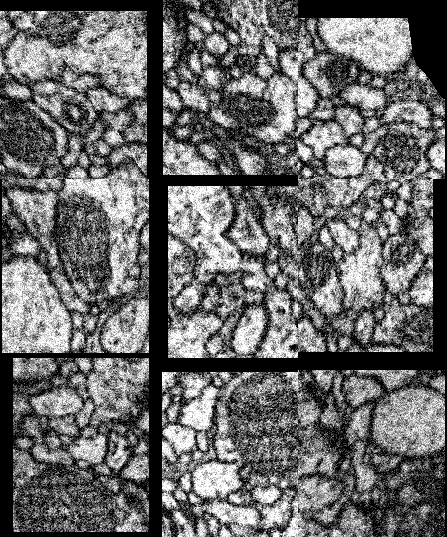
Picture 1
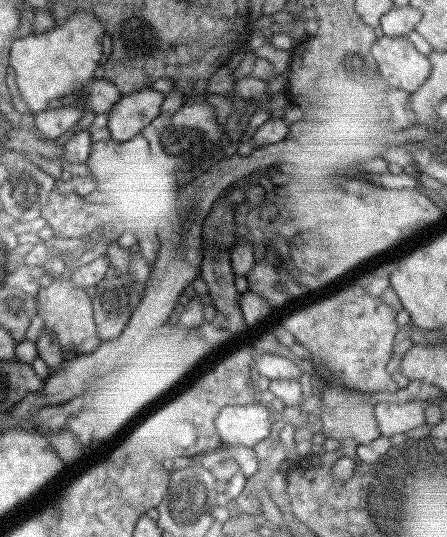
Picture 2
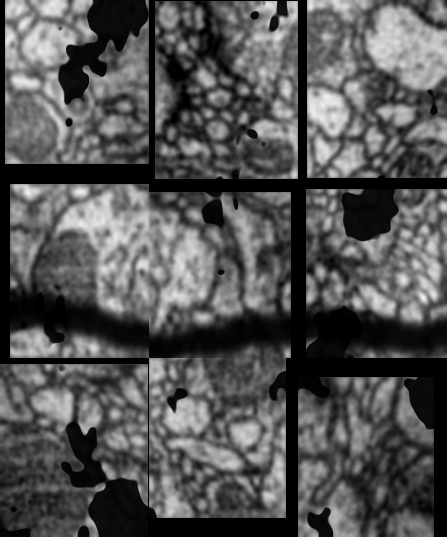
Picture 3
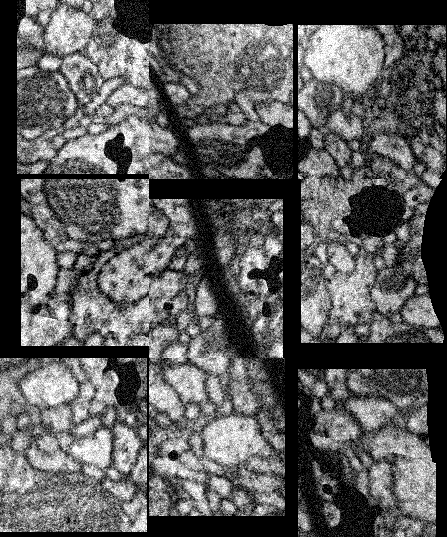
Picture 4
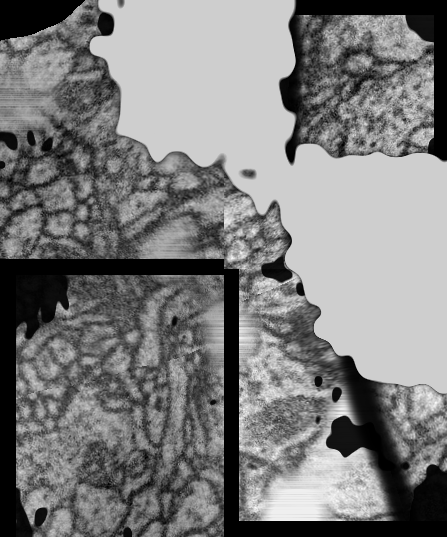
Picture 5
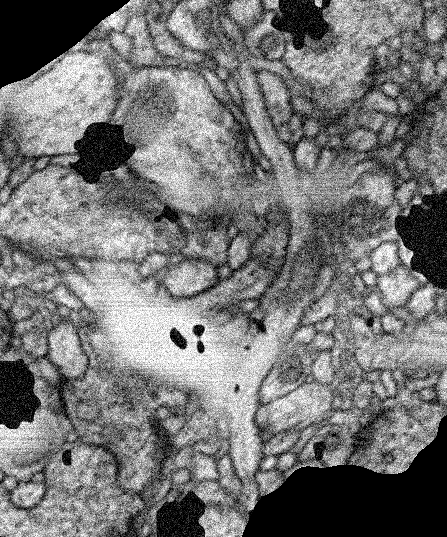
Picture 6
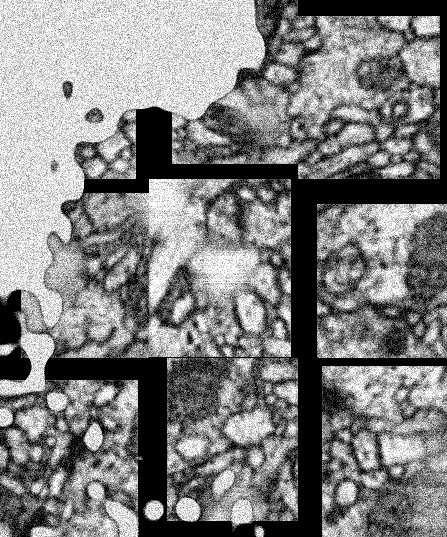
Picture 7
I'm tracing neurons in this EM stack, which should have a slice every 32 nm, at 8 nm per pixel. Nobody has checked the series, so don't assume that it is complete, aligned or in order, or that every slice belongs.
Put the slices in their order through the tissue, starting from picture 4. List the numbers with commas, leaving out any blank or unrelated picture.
4, 1, 3, 7, 2, 6, 5

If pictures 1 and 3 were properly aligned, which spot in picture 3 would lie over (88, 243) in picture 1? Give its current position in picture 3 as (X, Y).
(71, 279)

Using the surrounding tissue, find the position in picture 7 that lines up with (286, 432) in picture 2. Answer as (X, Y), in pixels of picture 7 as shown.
(290, 426)

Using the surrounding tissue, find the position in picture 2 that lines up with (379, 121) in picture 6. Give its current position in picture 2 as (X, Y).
(261, 67)

